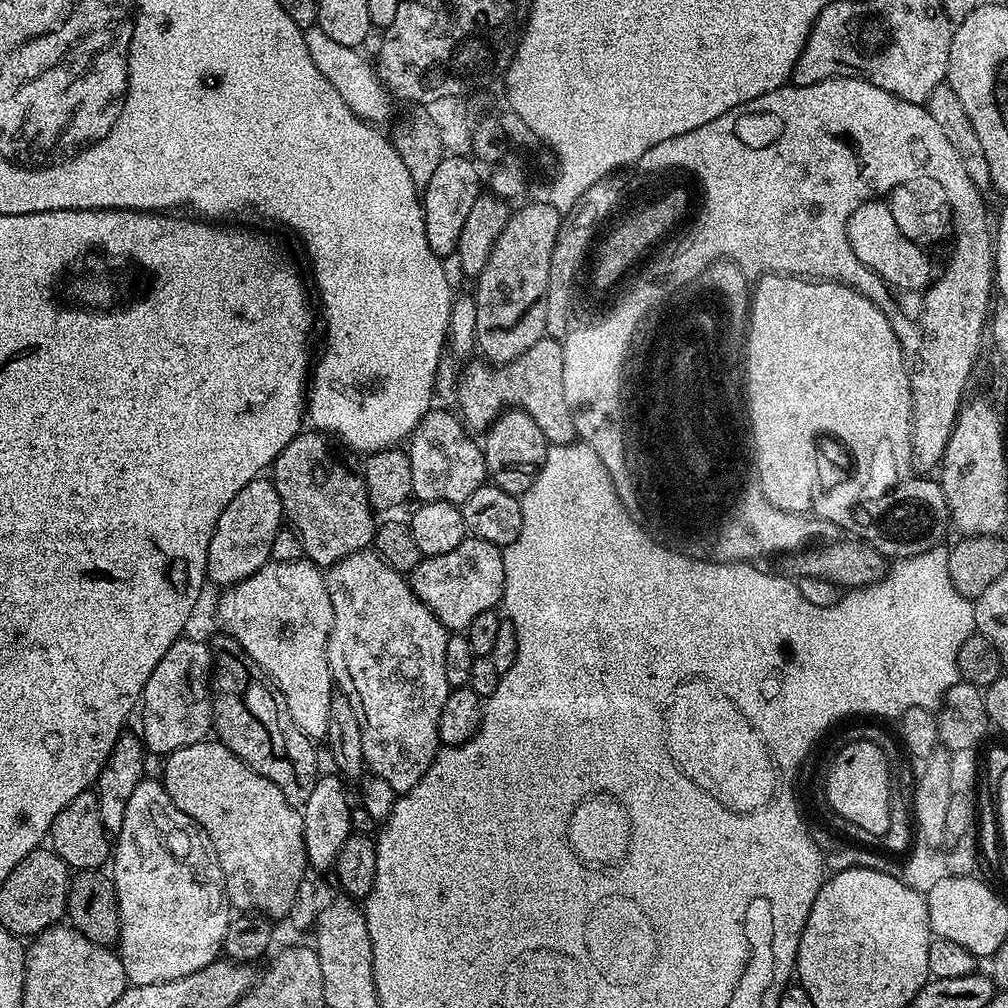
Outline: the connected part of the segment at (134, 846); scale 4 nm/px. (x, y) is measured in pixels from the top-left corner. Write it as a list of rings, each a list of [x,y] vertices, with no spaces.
[[[159,779],[140,780],[134,794],[130,794],[130,802],[126,802],[126,818],[122,818],[122,830],[114,836],[110,875],[120,911],[118,955],[129,985],[174,982],[174,978],[186,978],[186,974],[194,974],[194,970],[202,970],[202,966],[210,966],[221,959],[230,908],[226,903],[218,850],[214,850],[214,842],[210,842],[204,830],[174,806]]]

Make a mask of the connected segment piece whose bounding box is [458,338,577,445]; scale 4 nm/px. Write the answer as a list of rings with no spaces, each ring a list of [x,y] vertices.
[[[545,338],[509,364],[493,366],[488,362],[479,362],[470,365],[465,372],[461,371],[458,376],[458,405],[463,423],[473,433],[483,433],[501,412],[511,406],[530,414],[530,418],[538,422],[549,445],[573,443],[577,439],[574,418],[570,418],[566,394],[562,394],[563,349],[561,341]]]

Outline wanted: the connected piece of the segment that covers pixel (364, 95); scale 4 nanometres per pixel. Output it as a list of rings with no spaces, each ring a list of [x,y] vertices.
[[[315,26],[304,29],[306,38],[306,50],[310,50],[310,58],[314,58],[314,66],[318,66],[318,71],[322,73],[322,78],[338,90],[338,95],[342,97],[342,102],[350,106],[354,115],[359,116],[365,122],[380,122],[392,112],[393,97],[380,80],[380,75],[376,72],[373,61],[363,56],[363,51],[342,46],[339,42],[334,42],[334,38],[329,38],[322,29]]]

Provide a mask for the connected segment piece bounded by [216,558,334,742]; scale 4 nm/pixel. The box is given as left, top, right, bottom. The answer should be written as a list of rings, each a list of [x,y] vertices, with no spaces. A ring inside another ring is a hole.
[[[301,558],[281,564],[269,562],[250,574],[242,582],[231,585],[216,608],[216,616],[227,635],[240,644],[241,652],[258,662],[258,666],[280,687],[294,718],[294,726],[302,730],[314,742],[326,737],[326,726],[330,723],[330,698],[334,691],[332,671],[328,665],[328,639],[332,629],[332,607],[325,573],[317,565]]]

